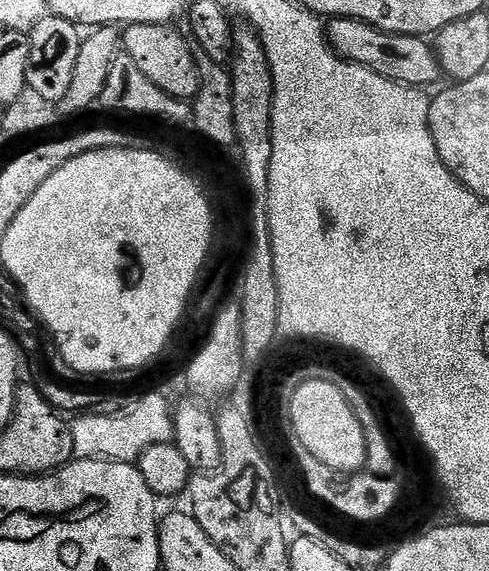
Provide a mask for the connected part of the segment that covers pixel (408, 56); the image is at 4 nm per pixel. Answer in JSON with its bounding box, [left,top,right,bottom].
[326,17,442,87]

